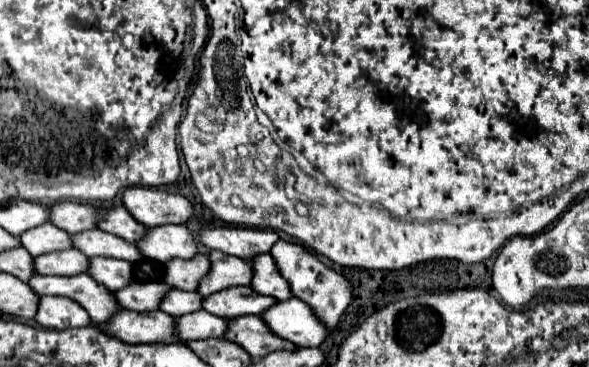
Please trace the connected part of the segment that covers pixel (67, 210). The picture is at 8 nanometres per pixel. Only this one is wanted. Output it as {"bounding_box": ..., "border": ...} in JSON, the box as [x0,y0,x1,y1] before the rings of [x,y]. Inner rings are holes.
{"bounding_box":[49,202,99,234],"border":[[[55,202],[49,206],[51,216],[49,222],[53,226],[59,226],[67,234],[77,234],[79,230],[91,230],[97,228],[97,216],[99,208],[91,204],[79,204],[79,202]]]}

